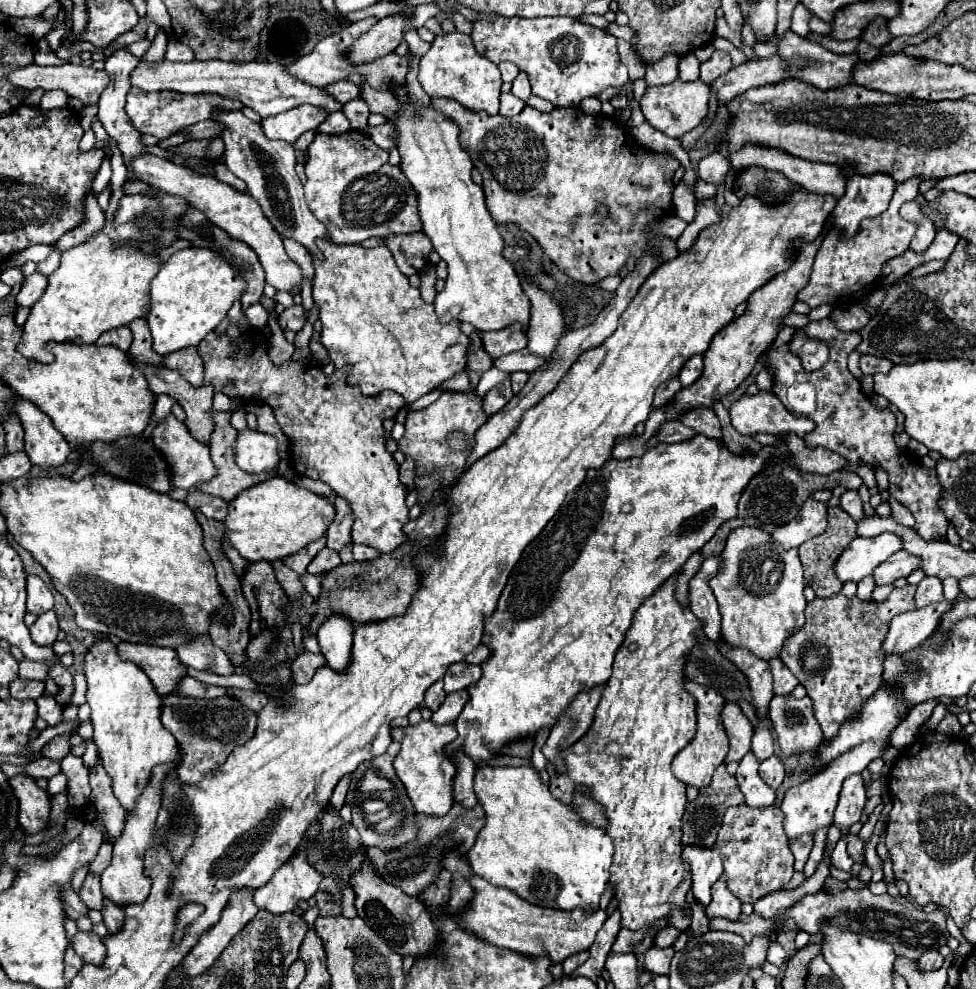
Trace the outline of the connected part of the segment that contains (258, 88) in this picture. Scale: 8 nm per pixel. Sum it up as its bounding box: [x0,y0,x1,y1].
[131,62,343,118]

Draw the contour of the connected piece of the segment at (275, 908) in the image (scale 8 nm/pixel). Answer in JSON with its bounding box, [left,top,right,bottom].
[253,854,321,914]

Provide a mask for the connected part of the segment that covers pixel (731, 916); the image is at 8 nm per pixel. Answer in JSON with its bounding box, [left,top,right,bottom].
[707,878,741,920]

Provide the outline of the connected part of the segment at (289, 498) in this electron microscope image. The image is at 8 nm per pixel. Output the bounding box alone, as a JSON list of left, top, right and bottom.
[223,476,335,562]

